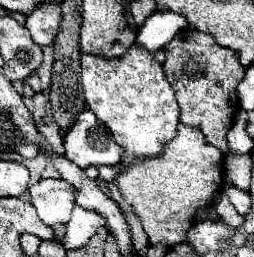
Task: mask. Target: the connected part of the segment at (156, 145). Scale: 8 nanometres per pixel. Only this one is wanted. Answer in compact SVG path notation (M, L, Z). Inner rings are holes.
M132 47L120 59L104 59L96 55L82 55L82 89L88 109L110 129L116 143L122 147L122 161L112 167L100 167L102 181L114 181L134 163L162 155L164 145L176 137L178 103L174 89L164 77L162 65L154 61L152 53Z

